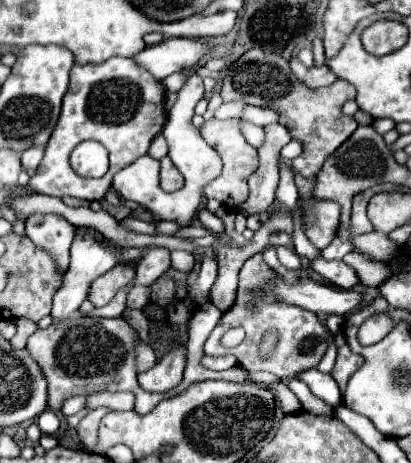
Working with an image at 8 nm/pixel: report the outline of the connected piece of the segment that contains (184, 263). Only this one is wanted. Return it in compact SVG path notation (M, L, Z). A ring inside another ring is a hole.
M172 252L170 260L172 260L170 268L178 270L178 272L184 272L184 274L190 274L194 264L196 264L196 256L190 254L190 252Z

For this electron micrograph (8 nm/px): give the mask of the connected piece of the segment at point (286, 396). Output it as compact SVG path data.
M252 382L252 384L256 384L256 386L260 386L260 388L270 388L270 390L274 390L276 392L276 396L280 396L280 404L282 404L282 410L284 412L298 412L300 408L302 408L302 404L300 404L300 400L284 386L284 384L264 384L264 382Z

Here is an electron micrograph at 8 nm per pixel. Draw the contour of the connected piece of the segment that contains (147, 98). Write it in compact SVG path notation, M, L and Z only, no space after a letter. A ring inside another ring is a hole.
M110 58L104 64L80 66L74 64L70 72L70 88L62 102L62 114L46 146L42 164L36 176L30 178L34 194L70 194L78 200L102 200L112 184L112 176L136 158L146 156L150 142L162 132L166 124L166 94L160 80L132 58ZM84 140L100 142L110 154L110 170L102 178L82 178L70 166L70 152Z

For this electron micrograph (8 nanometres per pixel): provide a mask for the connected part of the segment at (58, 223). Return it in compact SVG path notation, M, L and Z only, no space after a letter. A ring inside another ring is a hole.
M32 214L26 220L26 236L34 246L50 252L56 270L66 274L70 262L70 244L74 240L74 226L56 214Z

